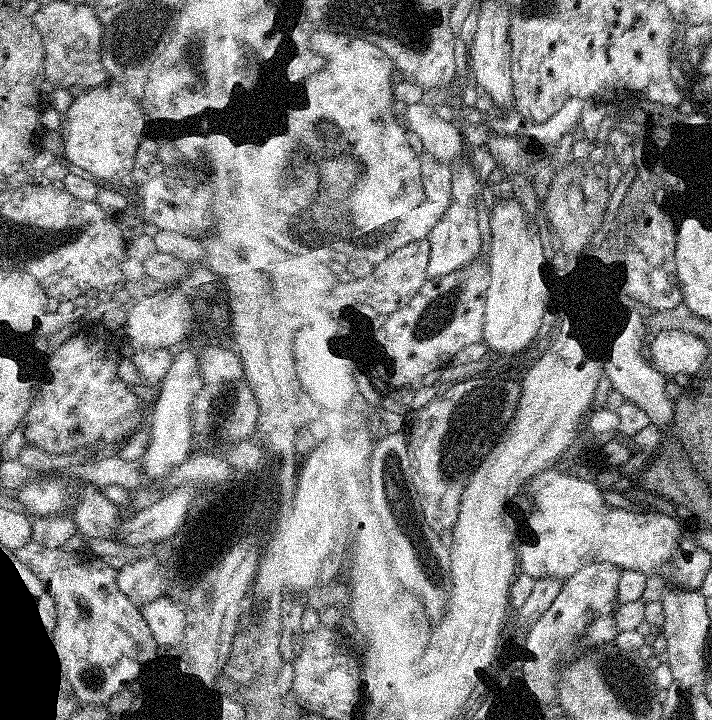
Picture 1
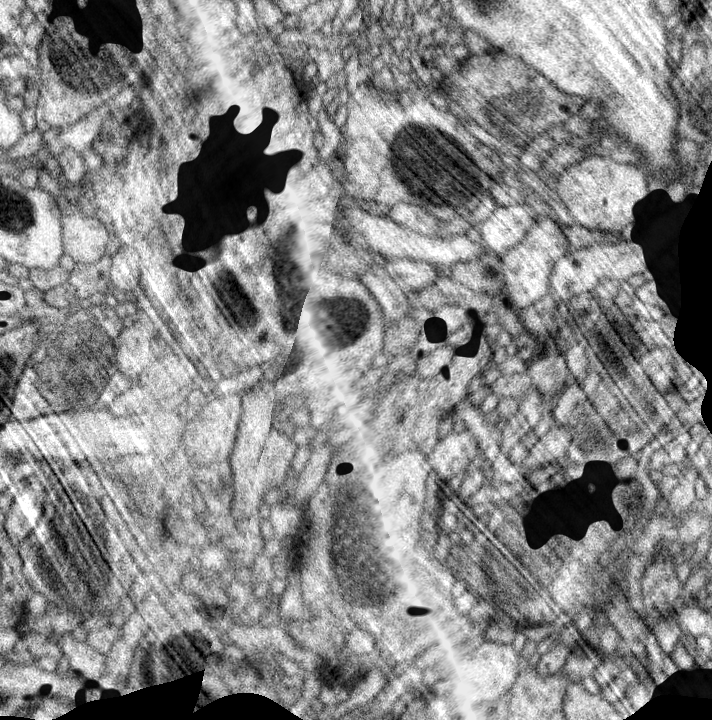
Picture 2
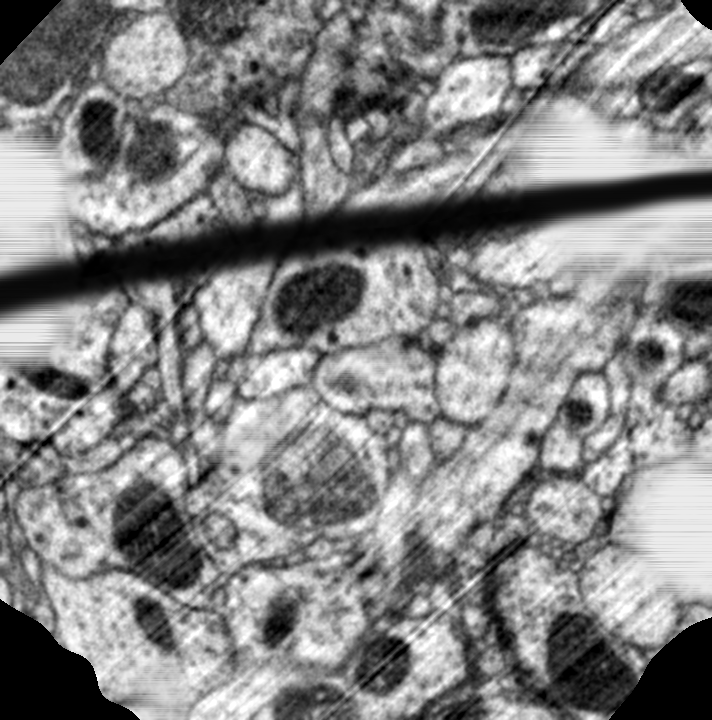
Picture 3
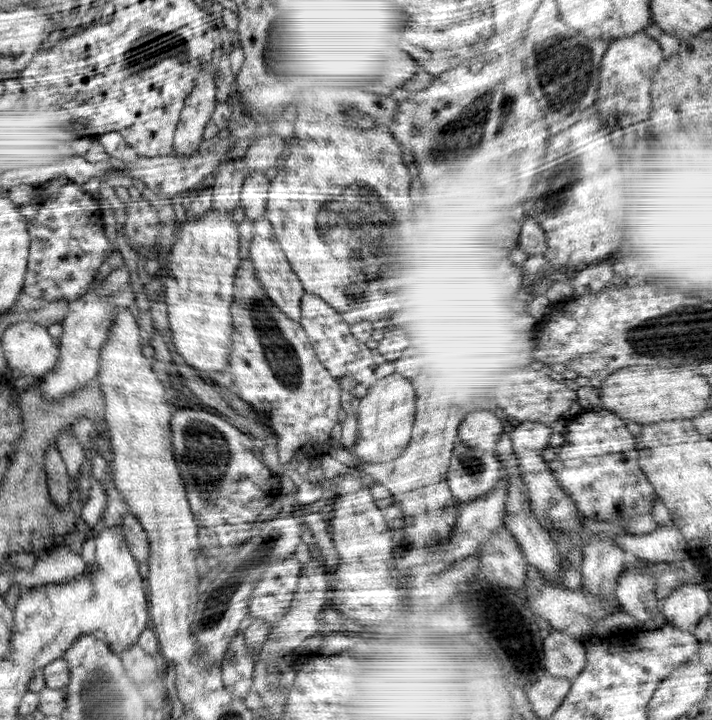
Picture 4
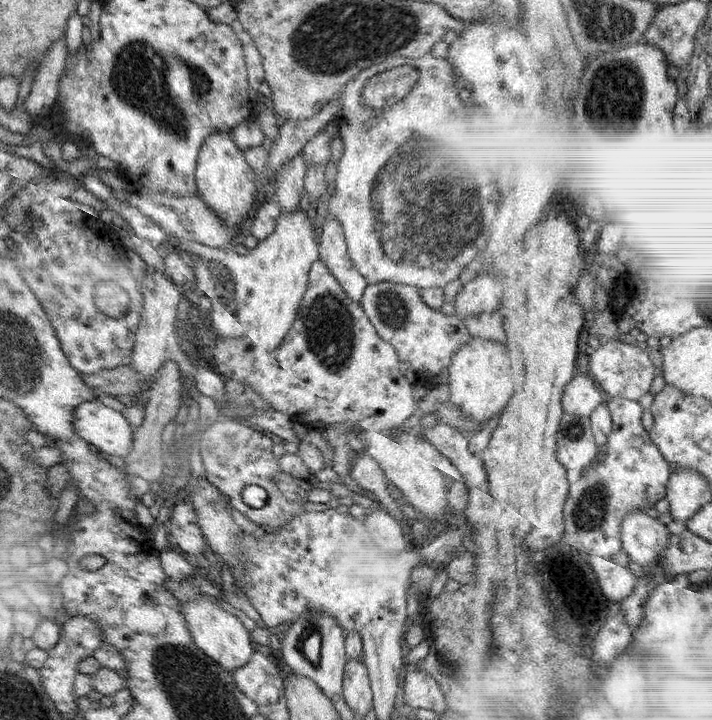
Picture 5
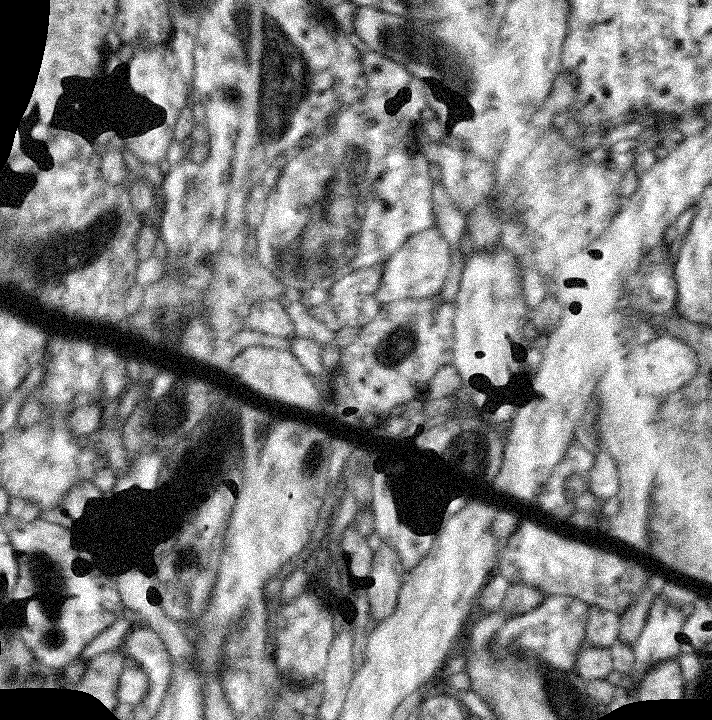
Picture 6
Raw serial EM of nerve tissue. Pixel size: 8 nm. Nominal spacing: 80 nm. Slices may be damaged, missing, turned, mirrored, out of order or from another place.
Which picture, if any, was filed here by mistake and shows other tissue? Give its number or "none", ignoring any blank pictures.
2

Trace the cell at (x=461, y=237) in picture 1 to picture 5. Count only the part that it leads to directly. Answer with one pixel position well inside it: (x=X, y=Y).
(x=331, y=249)

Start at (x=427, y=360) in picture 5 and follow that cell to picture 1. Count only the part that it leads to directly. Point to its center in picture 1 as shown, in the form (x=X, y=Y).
(x=393, y=289)

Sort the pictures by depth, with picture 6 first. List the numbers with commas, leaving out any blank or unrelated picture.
6, 1, 4, 3, 5

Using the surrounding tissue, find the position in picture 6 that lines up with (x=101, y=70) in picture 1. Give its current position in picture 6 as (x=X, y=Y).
(x=160, y=20)

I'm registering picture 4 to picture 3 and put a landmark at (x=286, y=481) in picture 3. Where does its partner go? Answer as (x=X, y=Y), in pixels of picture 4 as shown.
(x=346, y=215)

